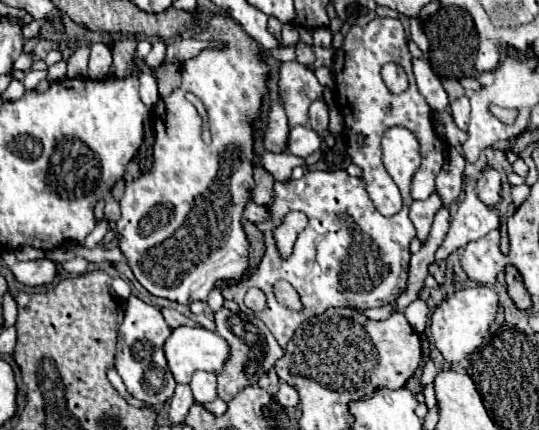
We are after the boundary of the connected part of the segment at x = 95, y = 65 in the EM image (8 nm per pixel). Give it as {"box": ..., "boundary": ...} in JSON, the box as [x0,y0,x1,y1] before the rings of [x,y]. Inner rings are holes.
{"box":[89,42,111,80],"boundary":[[[97,42],[91,46],[91,58],[89,58],[89,78],[103,80],[109,76],[111,66],[111,48],[105,42]]]}

